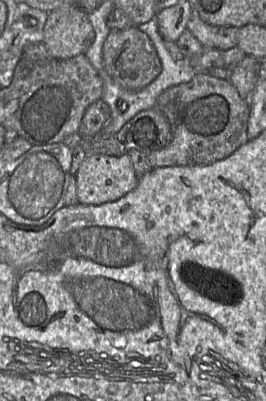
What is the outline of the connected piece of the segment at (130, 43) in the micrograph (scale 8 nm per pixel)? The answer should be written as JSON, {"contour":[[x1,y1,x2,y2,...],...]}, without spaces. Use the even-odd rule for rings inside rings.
{"contour":[[137,26,110,30,102,51,104,69,122,88,139,91,148,86,161,73,161,61,149,37]]}

